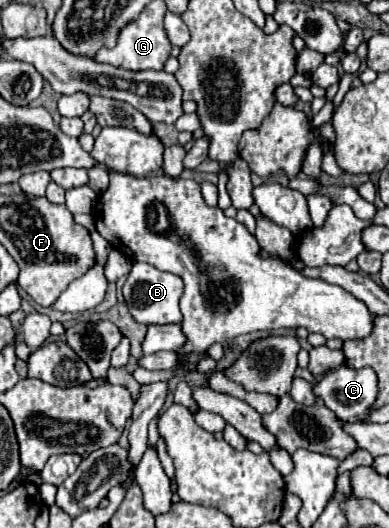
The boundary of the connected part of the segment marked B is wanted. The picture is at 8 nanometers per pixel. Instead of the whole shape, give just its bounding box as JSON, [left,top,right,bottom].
[124,262,182,324]

